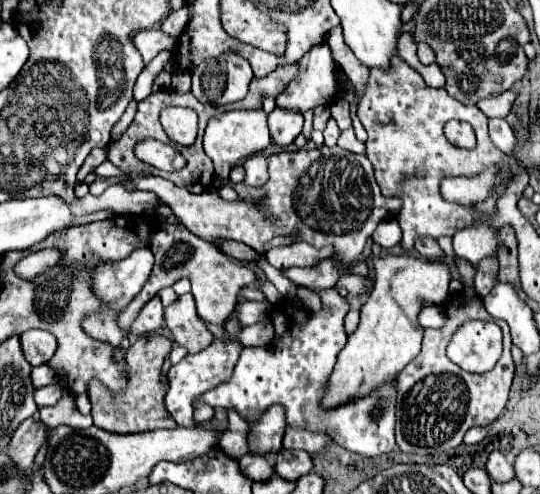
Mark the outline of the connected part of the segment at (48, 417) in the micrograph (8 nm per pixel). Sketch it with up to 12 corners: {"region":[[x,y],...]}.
{"region":[[67,388],[57,404],[39,408],[49,428],[89,428],[91,416],[75,408]]}

